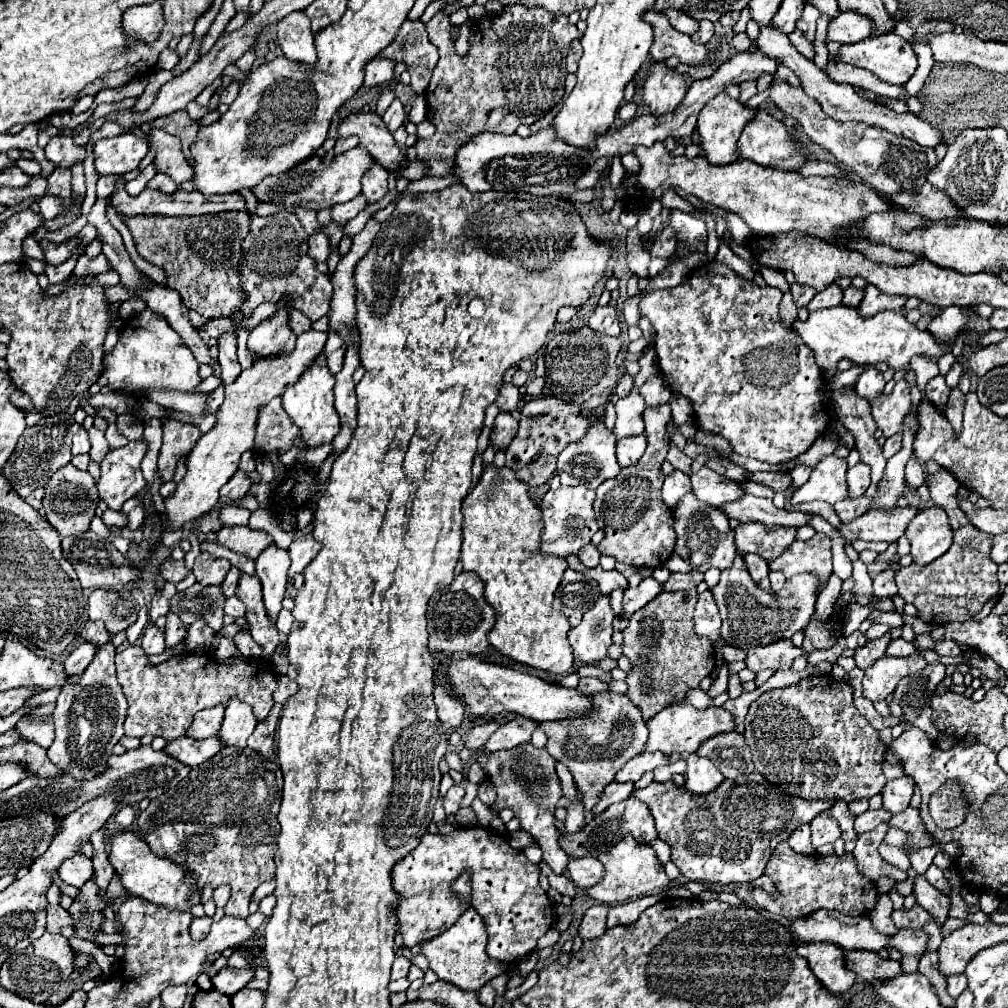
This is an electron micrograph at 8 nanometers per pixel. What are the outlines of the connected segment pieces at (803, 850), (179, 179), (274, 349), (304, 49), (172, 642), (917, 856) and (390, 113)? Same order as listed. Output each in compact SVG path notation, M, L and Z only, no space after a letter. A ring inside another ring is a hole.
M810 824L798 826L798 828L790 834L788 844L790 844L792 850L796 850L796 852L800 852L800 854L812 854L814 848L812 848L812 844L810 844Z
M160 128L150 130L152 144L156 148L156 158L154 164L158 172L168 174L176 184L182 184L192 178L192 168L180 148L180 138L172 136Z
M282 296L280 302L276 304L274 316L268 320L260 322L248 338L248 350L250 354L256 356L272 356L280 352L290 352L292 346L296 344L296 334L290 328L290 312L292 312L292 302L288 296Z
M292 12L278 22L278 40L284 56L292 62L302 62L308 66L316 64L314 34L308 28L308 18L304 12Z
M168 612L166 618L168 618L166 630L164 630L164 634L166 634L166 648L172 648L172 646L176 646L180 640L184 640L184 636L186 636L186 626L180 622L180 618L178 618L174 612Z
M939 846L925 847L917 851L909 849L908 857L911 867L917 872L917 874L924 874L930 864L933 863L933 859L938 851Z
M394 100L394 102L390 104L390 108L384 112L382 120L384 120L384 124L386 124L386 128L388 128L390 132L394 132L398 126L402 126L404 120L406 120L406 112L404 112L404 108L402 108L402 102L400 102L400 100Z

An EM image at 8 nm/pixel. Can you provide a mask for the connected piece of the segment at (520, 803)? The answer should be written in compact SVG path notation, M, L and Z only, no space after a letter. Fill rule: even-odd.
M532 742L520 744L510 750L500 750L500 752L492 754L490 760L492 760L492 764L500 764L498 772L488 770L488 758L482 764L482 768L486 770L488 782L494 786L494 790L498 794L496 802L494 802L494 810L500 812L502 808L512 808L514 816L520 820L520 828L526 830L528 834L532 834L536 844L542 848L544 862L554 870L554 874L564 874L564 870L568 866L568 856L558 844L560 830L554 826L556 802L562 796L562 786L560 786L560 780L554 770L556 760L546 752L546 748L536 748Z

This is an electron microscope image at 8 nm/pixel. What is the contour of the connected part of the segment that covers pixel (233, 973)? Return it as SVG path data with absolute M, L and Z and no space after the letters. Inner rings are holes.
M224 966L222 970L216 972L216 976L212 976L212 986L220 994L232 996L240 988L244 988L252 976L254 976L252 970L236 970L236 968Z

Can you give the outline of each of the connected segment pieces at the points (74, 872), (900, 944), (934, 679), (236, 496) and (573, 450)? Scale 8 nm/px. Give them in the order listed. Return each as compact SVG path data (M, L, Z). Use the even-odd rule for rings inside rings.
M76 854L68 860L64 860L64 864L58 868L58 876L66 884L82 888L92 878L92 860L88 856Z
M910 928L898 930L896 934L890 936L892 948L910 956L922 956L926 950L926 940L928 936L924 934L924 930L910 930Z
M928 664L924 670L902 678L894 690L894 700L900 704L904 718L914 726L922 728L934 742L938 738L938 732L932 724L930 700L934 696L938 682L944 676L946 676L944 664Z
M242 470L236 472L236 476L232 476L232 480L220 490L220 504L228 506L228 504L236 504L238 500L242 500L248 494L250 488L250 478L248 474L244 474Z
M596 422L582 440L568 444L564 448L564 452L560 452L558 474L560 474L562 484L564 486L584 484L584 486L596 490L604 480L614 478L620 472L620 464L616 460L616 442L618 442L616 434L610 432L602 422Z

